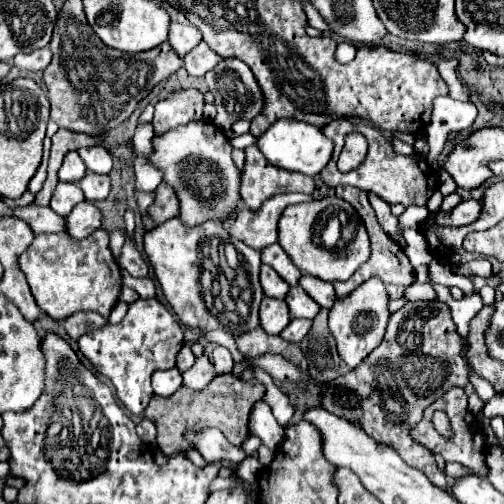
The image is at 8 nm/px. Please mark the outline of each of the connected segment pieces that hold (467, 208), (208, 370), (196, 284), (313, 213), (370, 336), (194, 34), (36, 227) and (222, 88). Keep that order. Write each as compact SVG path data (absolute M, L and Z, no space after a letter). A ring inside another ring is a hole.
M466 200L466 202L460 202L454 208L454 212L438 214L436 220L438 220L438 224L444 224L444 226L464 226L464 224L472 224L474 220L478 220L480 212L482 212L482 208L480 208L478 200Z
M200 356L200 358L196 358L196 364L182 376L184 376L184 386L188 386L192 390L202 390L210 384L210 380L216 376L216 372L214 372L210 358Z
M172 218L144 234L144 252L154 268L168 304L182 324L202 330L222 328L220 322L206 310L200 290L200 244L210 236L210 226L212 222L204 222L200 226L184 226L178 218Z
M328 196L328 198L320 198L320 200L312 200L312 202L304 202L304 204L292 204L282 212L282 218L278 222L278 232L280 232L280 246L284 248L284 252L290 256L290 260L304 272L310 276L316 276L320 280L326 282L336 282L336 280L348 280L370 256L370 242L368 242L368 234L366 228L358 216L358 212L344 200L336 198L336 196ZM326 208L336 208L336 216L346 216L346 222L342 222L340 226L340 236L336 240L334 246L324 244L324 240L312 240L314 232L316 232L316 220L322 216L322 212Z
M370 278L350 296L334 302L334 306L330 308L330 332L336 340L338 356L346 362L348 368L356 368L382 342L388 316L388 294L380 278Z
M170 22L170 30L168 30L168 42L172 44L172 48L176 50L176 54L180 58L184 58L194 46L198 46L202 42L202 34L196 26L192 24L178 24L178 22Z
M24 206L24 208L18 208L18 216L22 220L26 220L36 234L42 234L42 232L64 232L66 218L62 218L60 214L52 212L52 208Z
M226 58L226 60L218 62L206 74L206 84L208 84L208 90L216 98L214 104L218 108L218 114L214 118L214 124L220 130L230 130L236 120L240 120L240 118L252 120L256 114L262 112L262 92L258 88L258 82L256 82L252 70L248 70L248 66L242 60L238 60L238 58Z

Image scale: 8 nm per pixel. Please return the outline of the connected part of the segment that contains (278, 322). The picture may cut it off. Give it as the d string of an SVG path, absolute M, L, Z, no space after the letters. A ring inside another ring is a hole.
M262 298L260 304L260 328L268 334L280 334L290 322L290 312L284 300Z

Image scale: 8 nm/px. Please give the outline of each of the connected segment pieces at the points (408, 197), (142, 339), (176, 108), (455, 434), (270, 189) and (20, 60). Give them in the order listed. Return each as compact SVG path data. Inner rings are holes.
M338 118L338 120L332 120L330 124L326 124L322 128L324 136L328 136L332 142L334 142L334 152L332 152L332 160L328 162L328 166L324 166L324 170L320 172L320 178L328 184L328 186L338 186L338 184L350 184L350 186L356 186L360 190L366 190L366 192L372 192L372 194L378 194L380 198L384 198L388 204L404 204L404 206L410 206L410 204L418 204L418 206L426 206L430 194L434 192L434 188L430 188L428 184L436 186L436 178L434 178L434 170L430 168L430 164L426 162L424 156L404 156L404 154L396 154L392 144L382 136L382 132L378 128L372 128L370 124L364 124L364 122L352 122L352 120L346 120L346 118ZM350 132L362 132L368 140L368 156L364 158L364 162L350 170L350 172L340 172L338 166L336 166L336 160L342 152L342 146L344 146L344 138L346 134Z
M156 298L136 300L130 304L128 314L120 324L106 324L100 330L80 336L80 352L92 362L92 366L108 376L118 390L118 400L134 414L142 414L150 402L150 376L156 370L168 370L176 362L178 350L184 346L184 334L176 320L170 322L166 306Z
M196 88L174 90L164 100L156 104L152 124L156 134L162 134L180 124L188 124L190 120L202 118L204 96Z
M452 388L446 396L438 398L434 404L430 404L424 412L422 422L412 430L414 440L418 440L422 446L426 446L428 450L432 450L434 454L440 454L446 462L460 462L464 466L468 466L476 476L486 476L488 474L488 466L486 466L486 440L484 440L484 432L482 426L478 424L476 416L468 410L468 396L462 388ZM440 410L448 416L450 424L452 424L452 436L440 436L436 432L436 428L432 428L432 416L434 412Z
M256 144L246 148L246 166L242 174L240 196L250 210L258 210L264 204L264 200L276 194L286 194L286 192L312 194L314 188L316 186L310 176L272 166Z
M40 48L40 50L34 50L32 54L16 54L12 58L12 64L20 70L30 70L30 72L38 72L38 70L44 70L52 60L52 54L48 48Z

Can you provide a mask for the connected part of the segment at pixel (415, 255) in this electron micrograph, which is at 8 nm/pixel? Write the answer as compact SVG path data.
M416 228L404 230L404 240L406 240L406 250L412 254L408 258L410 258L410 262L412 262L414 268L416 266L426 266L426 264L432 262L432 258L428 256L430 254L428 244L426 244L426 240L424 240L424 236L422 236L420 230L416 230Z

